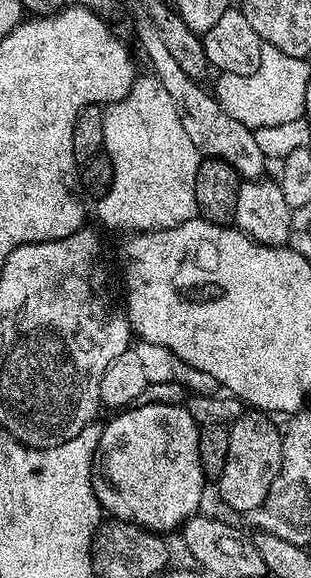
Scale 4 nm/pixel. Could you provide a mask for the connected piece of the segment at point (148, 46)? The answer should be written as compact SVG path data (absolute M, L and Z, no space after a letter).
M140 16L136 22L136 42L152 65L151 73L162 84L162 88L170 92L170 100L174 100L178 120L182 120L182 129L186 131L186 136L190 136L190 141L194 148L198 148L200 155L204 158L226 160L226 164L230 164L230 168L234 168L241 179L265 177L266 160L258 149L258 143L254 141L254 130L246 124L238 124L234 116L226 116L215 97L209 91L207 94L197 79L186 76L186 72L178 68L178 63L174 56L170 56L170 51L162 40L162 32L158 32L156 25L146 16Z

